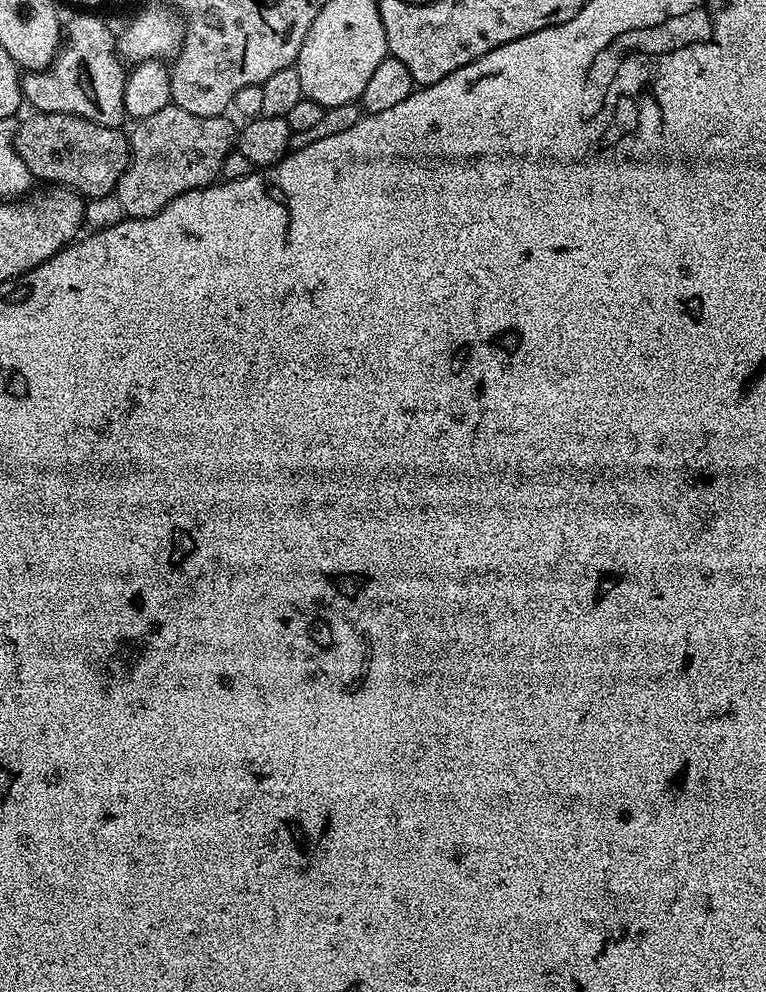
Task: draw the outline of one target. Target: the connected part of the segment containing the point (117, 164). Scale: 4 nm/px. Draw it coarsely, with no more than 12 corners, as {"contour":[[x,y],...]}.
{"contour":[[65,112],[32,114],[14,147],[37,181],[111,196],[129,137]]}

